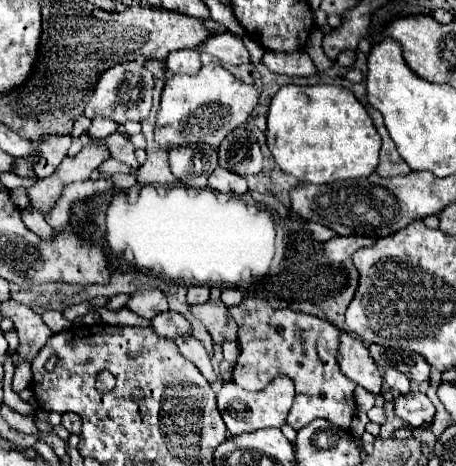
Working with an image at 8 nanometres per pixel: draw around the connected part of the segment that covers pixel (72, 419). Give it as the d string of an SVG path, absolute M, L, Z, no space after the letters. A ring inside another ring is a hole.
M64 414L62 416L62 424L64 424L64 428L68 430L68 432L76 432L76 434L81 434L82 429L82 420L80 416L76 416L76 414Z

